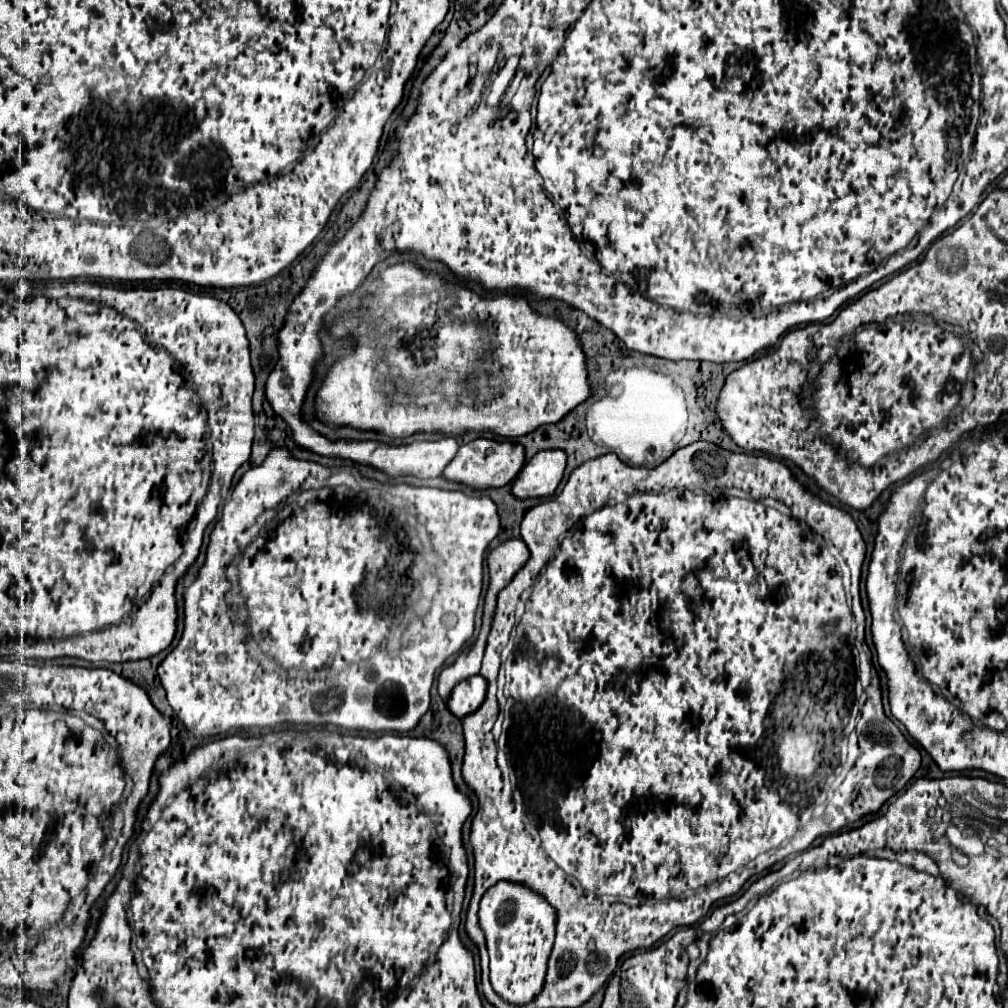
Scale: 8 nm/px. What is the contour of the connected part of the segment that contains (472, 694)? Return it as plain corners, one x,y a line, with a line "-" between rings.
471,676
463,682
459,682
453,692
451,692
451,700
449,700
449,710
457,716
457,718
465,718
471,712
475,712
475,708
479,708
479,704
485,700
487,696
487,680
483,680
483,676

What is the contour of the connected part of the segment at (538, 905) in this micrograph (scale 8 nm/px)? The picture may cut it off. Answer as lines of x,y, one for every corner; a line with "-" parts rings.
499,880
499,884
483,894
479,926
485,934
491,958
491,984
509,1004
529,1004
543,990
543,976
547,976
547,960
555,940
555,920
557,910
525,884

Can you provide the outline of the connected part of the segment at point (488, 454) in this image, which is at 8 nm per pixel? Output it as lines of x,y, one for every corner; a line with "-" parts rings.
477,438
469,444
463,444
457,452
457,456
453,458
453,462
449,462
449,466
443,470
443,476
455,482
465,482
473,488
491,488
491,486
505,486
509,484
519,470
525,464
525,448
523,444
515,444
515,442
497,442
491,438

